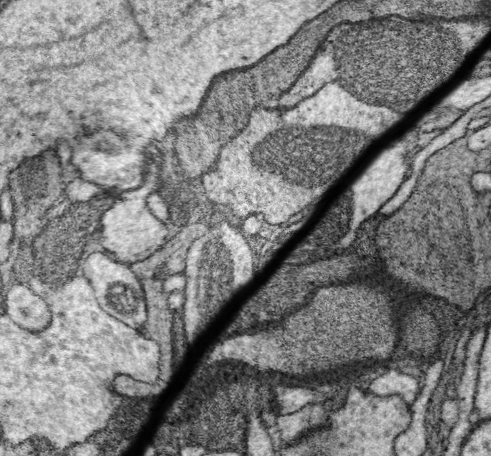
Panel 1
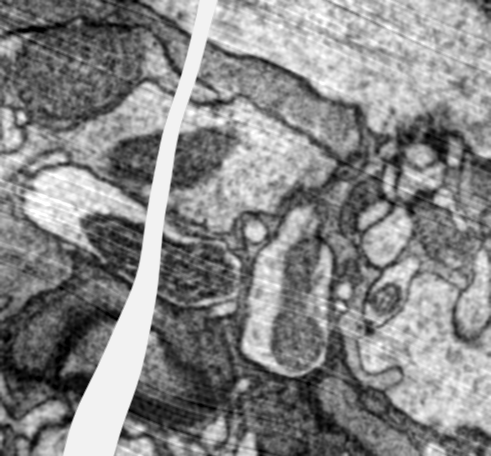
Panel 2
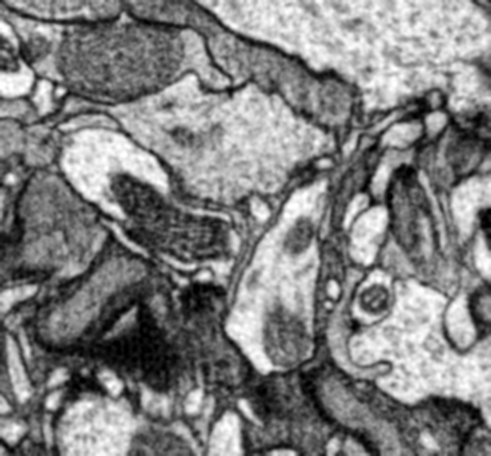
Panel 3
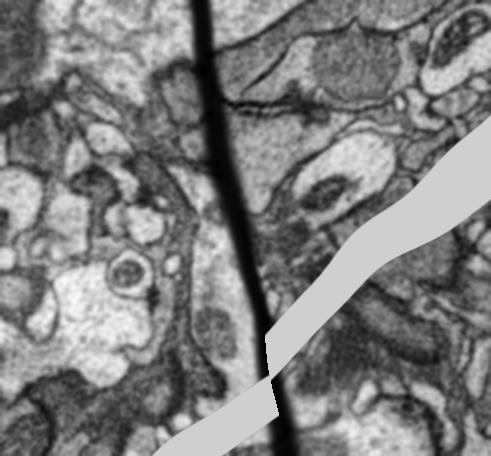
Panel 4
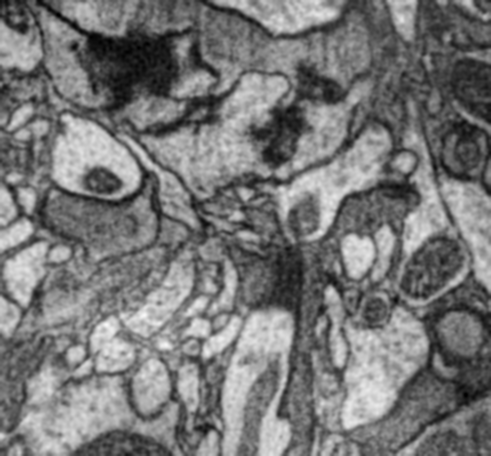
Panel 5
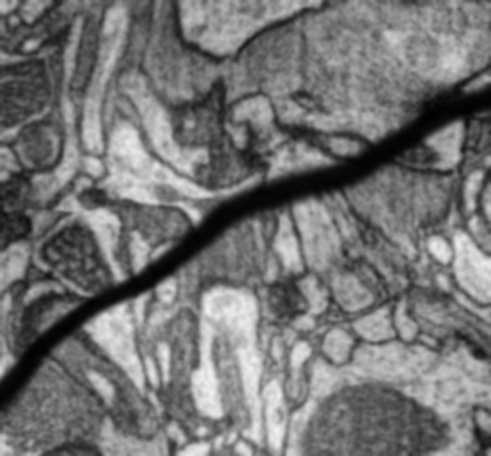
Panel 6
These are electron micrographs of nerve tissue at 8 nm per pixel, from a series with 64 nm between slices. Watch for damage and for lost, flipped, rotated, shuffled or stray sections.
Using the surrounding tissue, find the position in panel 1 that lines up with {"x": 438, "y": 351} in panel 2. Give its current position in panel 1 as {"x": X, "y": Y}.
{"x": 68, "y": 349}

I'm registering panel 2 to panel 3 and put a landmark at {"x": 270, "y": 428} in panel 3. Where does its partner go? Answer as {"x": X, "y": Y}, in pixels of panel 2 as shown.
{"x": 288, "y": 436}

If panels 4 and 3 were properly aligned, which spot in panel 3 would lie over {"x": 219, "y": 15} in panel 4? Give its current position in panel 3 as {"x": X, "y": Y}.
{"x": 253, "y": 0}

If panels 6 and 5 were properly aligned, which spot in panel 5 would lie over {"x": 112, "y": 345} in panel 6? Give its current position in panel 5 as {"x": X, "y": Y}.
{"x": 371, "y": 395}

